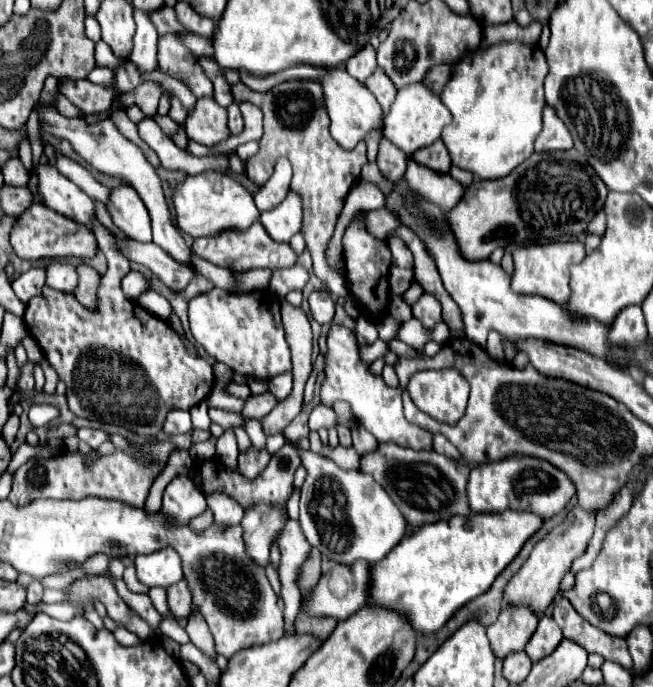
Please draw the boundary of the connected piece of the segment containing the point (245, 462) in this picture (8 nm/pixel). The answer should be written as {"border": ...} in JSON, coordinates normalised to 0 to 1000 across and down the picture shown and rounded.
{"border":[[[380,654],[377,659],[368,659],[364,677],[368,677],[368,689],[380,697],[389,697],[392,691],[398,691],[398,686],[404,686],[404,680],[410,680],[410,668],[413,659],[404,656],[392,656],[392,654]]]}

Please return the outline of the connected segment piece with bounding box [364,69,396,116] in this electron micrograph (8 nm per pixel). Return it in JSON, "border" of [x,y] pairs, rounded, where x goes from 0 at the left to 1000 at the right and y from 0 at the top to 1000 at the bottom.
{"border":[[[576,100],[560,118],[557,118],[557,127],[564,127],[564,132],[573,135],[573,141],[579,144],[582,156],[585,156],[587,167],[590,169],[606,141],[606,127],[603,121],[591,112],[591,106],[585,100]]]}

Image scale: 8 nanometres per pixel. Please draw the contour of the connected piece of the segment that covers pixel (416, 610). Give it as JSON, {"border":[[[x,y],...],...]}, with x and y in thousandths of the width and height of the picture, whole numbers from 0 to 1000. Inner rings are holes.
{"border":[[[772,744],[772,747],[723,747],[698,750],[686,758],[658,761],[619,782],[576,825],[570,825],[570,878],[613,889],[628,901],[631,913],[652,924],[671,918],[704,884],[744,863],[757,843],[778,825],[796,805],[802,790],[830,767],[833,755],[812,744]]]}

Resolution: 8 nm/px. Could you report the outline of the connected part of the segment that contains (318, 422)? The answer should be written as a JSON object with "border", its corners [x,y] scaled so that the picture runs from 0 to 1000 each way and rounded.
{"border":[[[485,590],[473,606],[473,624],[487,627],[490,623],[505,624],[516,616],[515,601],[508,592]]]}

